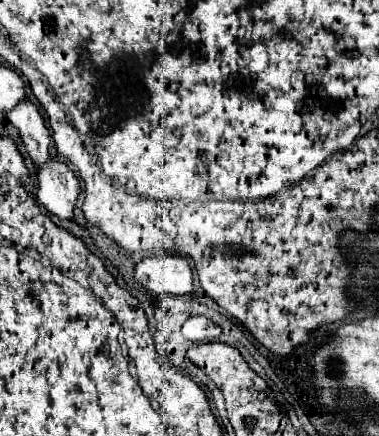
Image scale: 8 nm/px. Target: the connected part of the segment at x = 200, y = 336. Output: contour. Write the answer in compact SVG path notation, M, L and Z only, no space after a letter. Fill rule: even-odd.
M193 316L183 324L183 336L191 342L209 342L217 340L221 328L205 316Z

